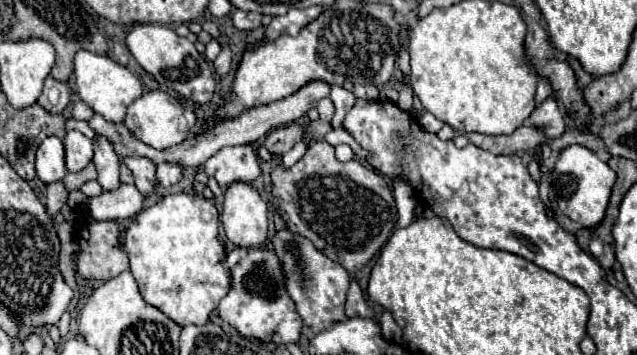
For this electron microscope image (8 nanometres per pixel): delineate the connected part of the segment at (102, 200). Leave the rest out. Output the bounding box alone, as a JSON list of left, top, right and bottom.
[87,184,143,220]

